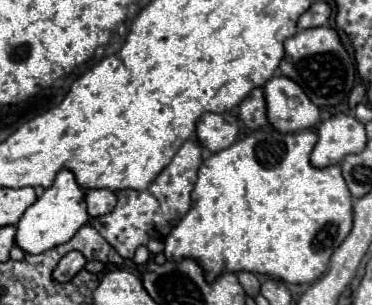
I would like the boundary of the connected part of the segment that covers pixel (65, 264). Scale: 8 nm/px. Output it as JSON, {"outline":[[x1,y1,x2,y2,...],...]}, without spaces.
{"outline":[[71,251,71,253,67,253,67,255,59,261,59,265,57,265,57,269,53,271,53,275,55,275,57,281,65,283,65,281,69,281,73,275,77,275,77,273,85,267,85,263,87,263,87,259,85,259,79,251]]}

